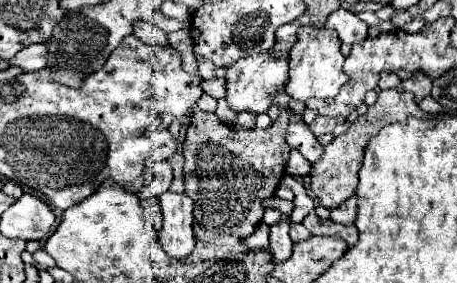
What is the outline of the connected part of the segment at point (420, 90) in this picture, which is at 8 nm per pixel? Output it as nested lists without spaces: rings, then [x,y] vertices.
[[[417,73],[417,75],[413,75],[411,79],[403,81],[403,85],[405,85],[407,91],[411,91],[411,93],[415,95],[415,101],[419,103],[419,101],[423,101],[425,97],[431,95],[431,85],[433,85],[433,81],[431,81],[425,73]]]

